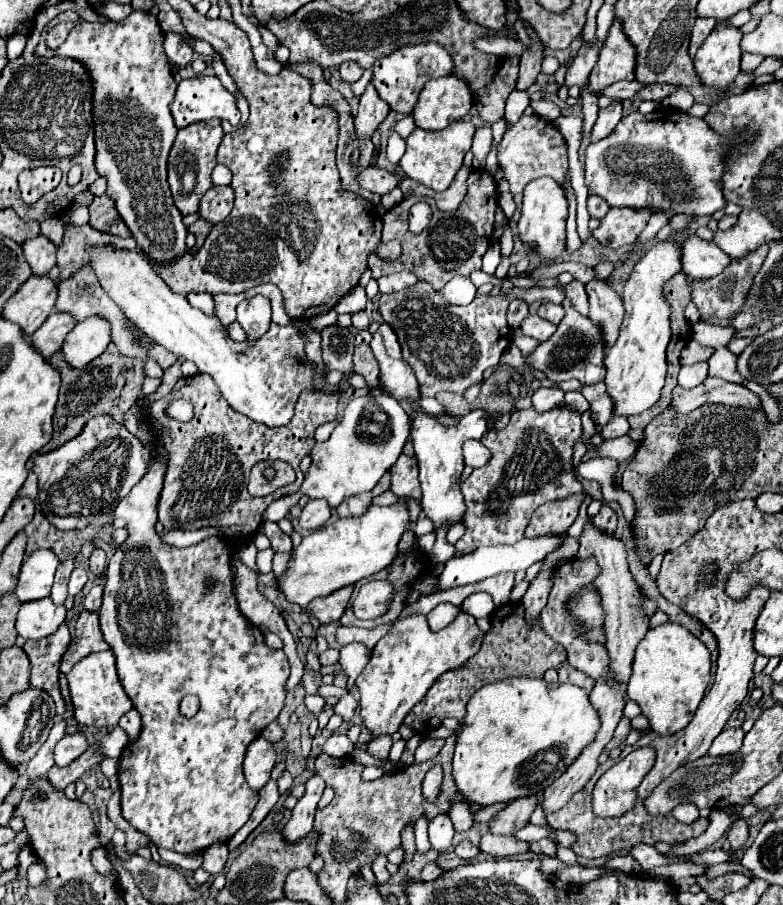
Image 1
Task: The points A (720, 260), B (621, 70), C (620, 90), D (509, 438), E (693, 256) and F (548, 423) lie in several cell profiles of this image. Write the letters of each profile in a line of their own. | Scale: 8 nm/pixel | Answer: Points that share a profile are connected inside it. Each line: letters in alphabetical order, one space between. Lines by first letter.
A E
B
C
D F

